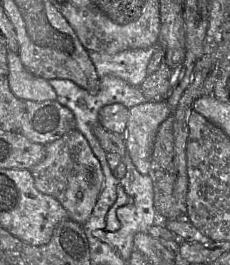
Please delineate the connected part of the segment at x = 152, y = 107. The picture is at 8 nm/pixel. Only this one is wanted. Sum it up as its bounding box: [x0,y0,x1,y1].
[125,101,170,175]

